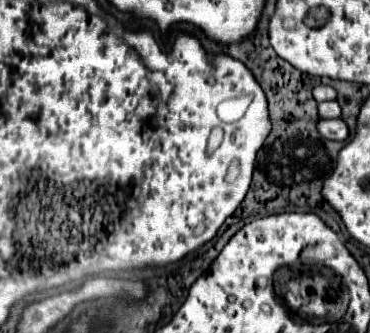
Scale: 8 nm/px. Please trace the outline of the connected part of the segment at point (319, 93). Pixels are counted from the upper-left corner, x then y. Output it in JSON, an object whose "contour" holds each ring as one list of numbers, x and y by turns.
{"contour":[[319,85,313,89,313,97,321,103,321,101,331,101,331,99,337,99,337,91,329,85]]}

